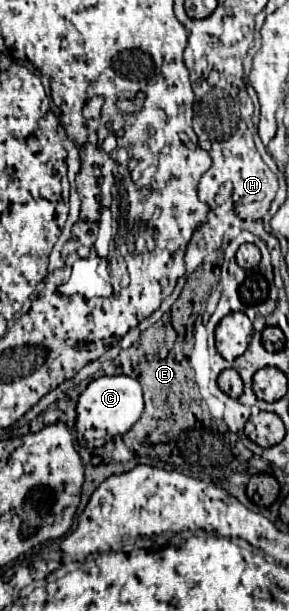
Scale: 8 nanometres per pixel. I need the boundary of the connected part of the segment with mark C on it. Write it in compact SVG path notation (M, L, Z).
M105 375L93 379L77 405L77 437L83 447L101 447L113 437L125 435L143 413L141 383L127 375Z

